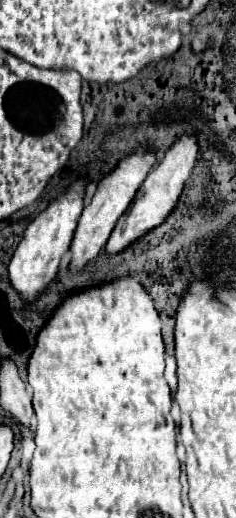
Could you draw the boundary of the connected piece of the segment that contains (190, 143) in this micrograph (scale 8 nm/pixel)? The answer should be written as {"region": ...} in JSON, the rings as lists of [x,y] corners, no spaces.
{"region":[[[183,135],[179,141],[175,141],[171,145],[171,149],[163,155],[161,163],[157,167],[153,167],[147,175],[147,179],[141,183],[139,191],[135,193],[131,205],[127,207],[127,211],[119,217],[107,245],[105,245],[105,251],[109,255],[117,255],[121,253],[123,249],[127,249],[127,245],[131,245],[133,241],[137,241],[139,237],[143,237],[143,233],[149,233],[151,229],[159,227],[175,209],[181,193],[183,193],[183,187],[185,187],[185,181],[189,179],[191,175],[191,169],[193,169],[193,163],[197,159],[197,139],[191,137],[191,135]]]}

